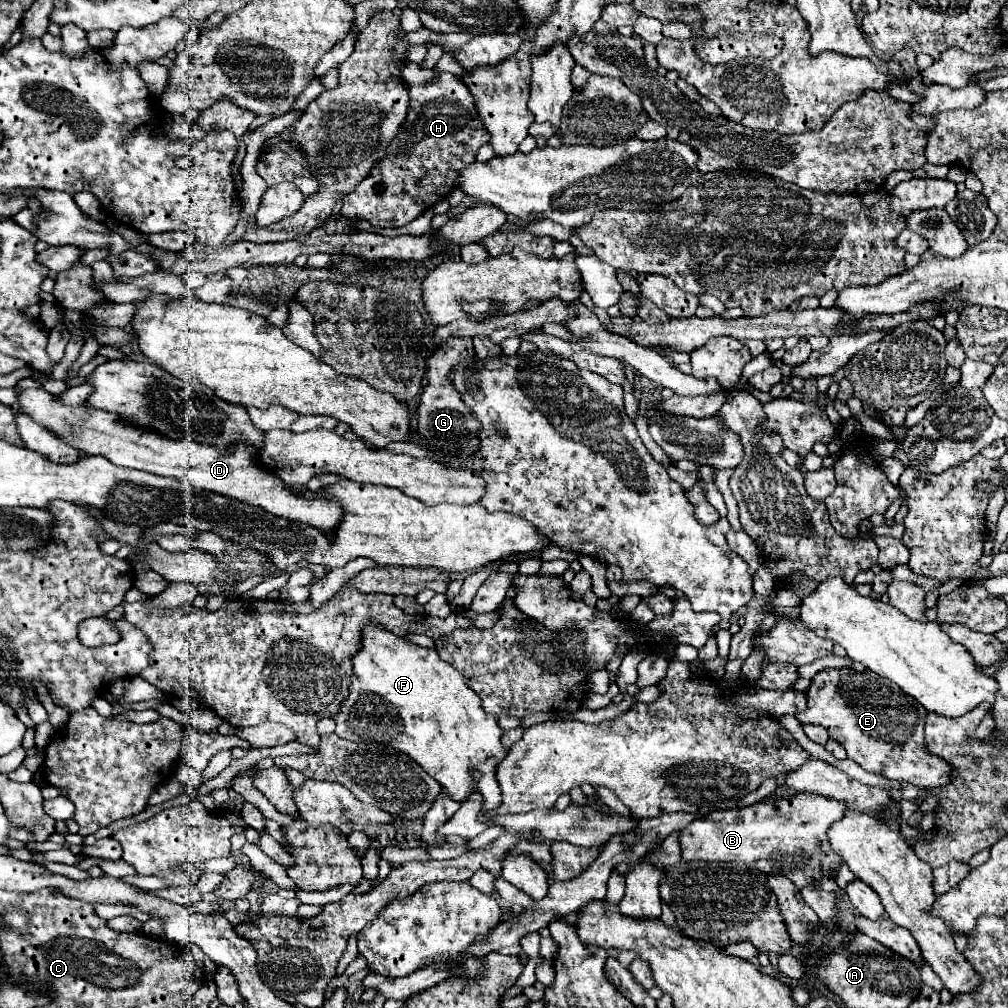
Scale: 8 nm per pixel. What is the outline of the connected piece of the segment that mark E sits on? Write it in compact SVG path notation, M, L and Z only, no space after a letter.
M858 666L822 670L814 676L806 696L808 708L798 712L796 718L802 724L824 726L830 738L846 748L848 758L858 762L866 772L880 774L888 780L910 782L918 788L948 786L954 778L954 768L946 760L922 748L924 718L928 712L890 680Z

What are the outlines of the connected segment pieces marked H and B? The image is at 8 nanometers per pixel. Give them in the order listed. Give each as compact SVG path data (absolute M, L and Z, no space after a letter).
M414 62L402 68L402 78L410 86L408 116L390 148L386 148L386 156L370 168L370 174L350 194L350 200L344 200L340 210L344 218L366 218L378 228L406 226L424 210L448 198L456 188L458 172L472 164L478 148L490 140L466 84L446 72L432 80L436 74L436 70L424 70Z
M790 794L776 800L764 800L756 802L746 808L734 808L734 810L722 810L708 814L706 818L694 820L686 830L680 832L680 848L684 860L720 860L720 862L742 862L750 868L756 868L770 876L786 876L794 882L794 886L800 890L804 886L814 884L820 878L834 878L836 868L844 862L836 852L832 852L828 842L828 828L832 822L840 820L846 812L846 802L830 800L818 794Z

